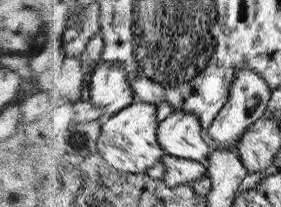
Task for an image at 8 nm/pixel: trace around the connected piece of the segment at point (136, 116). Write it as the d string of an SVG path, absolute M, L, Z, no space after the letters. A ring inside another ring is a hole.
M136 101L127 109L103 121L99 141L100 153L119 171L133 174L146 173L147 169L151 169L165 158L166 150L161 146L159 131L159 106Z

